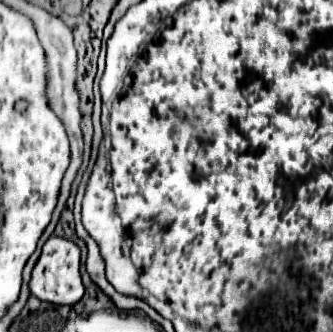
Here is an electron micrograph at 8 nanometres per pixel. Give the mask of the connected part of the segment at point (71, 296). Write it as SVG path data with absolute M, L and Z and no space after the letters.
M50 237L44 243L42 255L32 271L30 291L42 301L56 303L56 305L74 305L84 295L84 283L80 277L80 247L64 237Z

